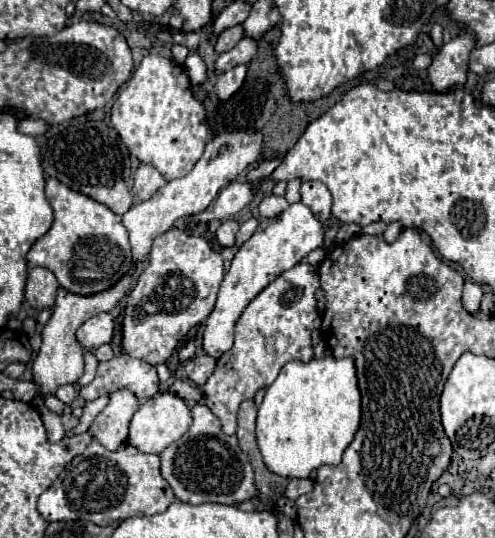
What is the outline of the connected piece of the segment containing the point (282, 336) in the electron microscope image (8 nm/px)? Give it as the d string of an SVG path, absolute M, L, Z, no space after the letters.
M301 261L269 283L239 317L235 325L235 345L217 359L213 375L201 387L205 393L205 405L219 417L225 435L235 435L241 401L253 399L259 389L269 387L285 363L293 359L307 363L313 359L311 331L321 327L321 315L315 307L317 289L317 269L307 261Z

